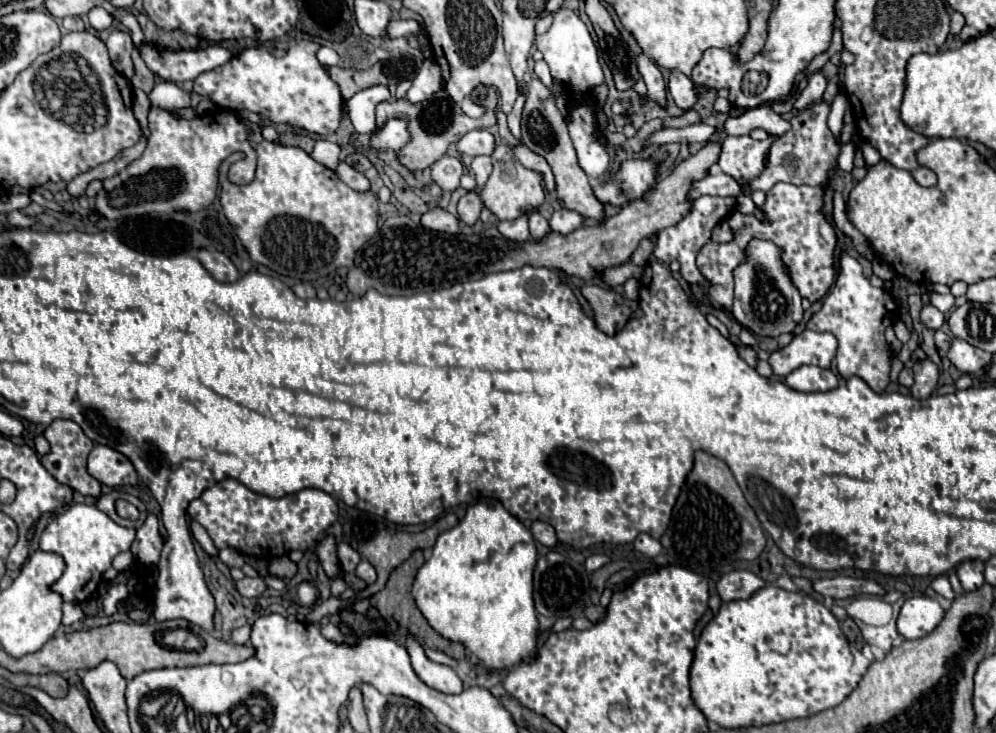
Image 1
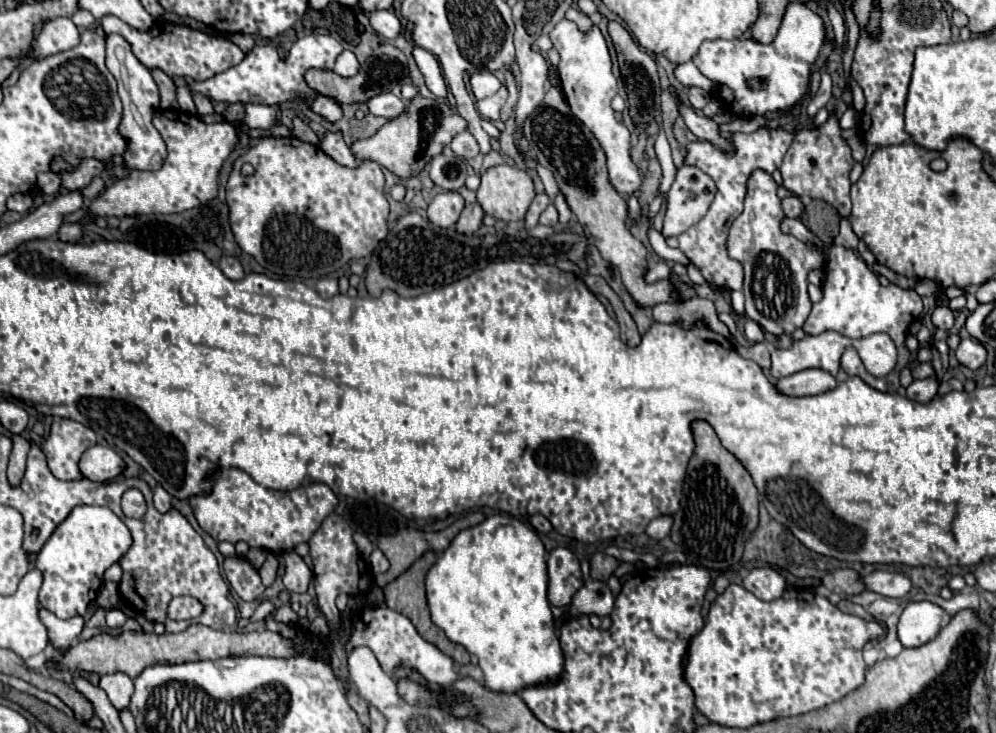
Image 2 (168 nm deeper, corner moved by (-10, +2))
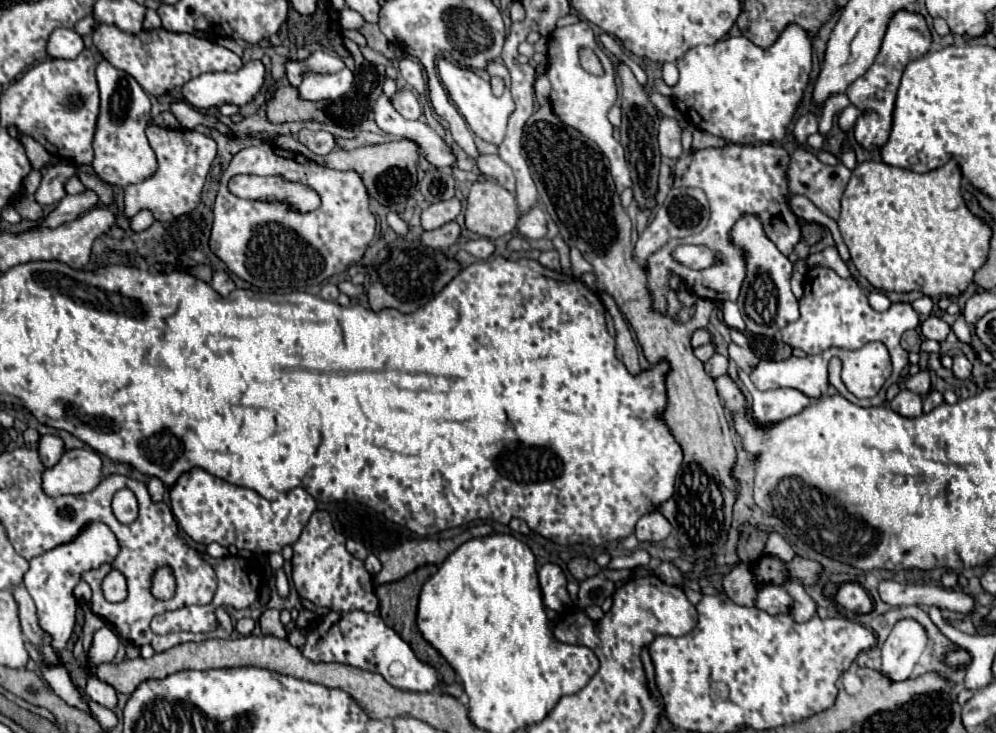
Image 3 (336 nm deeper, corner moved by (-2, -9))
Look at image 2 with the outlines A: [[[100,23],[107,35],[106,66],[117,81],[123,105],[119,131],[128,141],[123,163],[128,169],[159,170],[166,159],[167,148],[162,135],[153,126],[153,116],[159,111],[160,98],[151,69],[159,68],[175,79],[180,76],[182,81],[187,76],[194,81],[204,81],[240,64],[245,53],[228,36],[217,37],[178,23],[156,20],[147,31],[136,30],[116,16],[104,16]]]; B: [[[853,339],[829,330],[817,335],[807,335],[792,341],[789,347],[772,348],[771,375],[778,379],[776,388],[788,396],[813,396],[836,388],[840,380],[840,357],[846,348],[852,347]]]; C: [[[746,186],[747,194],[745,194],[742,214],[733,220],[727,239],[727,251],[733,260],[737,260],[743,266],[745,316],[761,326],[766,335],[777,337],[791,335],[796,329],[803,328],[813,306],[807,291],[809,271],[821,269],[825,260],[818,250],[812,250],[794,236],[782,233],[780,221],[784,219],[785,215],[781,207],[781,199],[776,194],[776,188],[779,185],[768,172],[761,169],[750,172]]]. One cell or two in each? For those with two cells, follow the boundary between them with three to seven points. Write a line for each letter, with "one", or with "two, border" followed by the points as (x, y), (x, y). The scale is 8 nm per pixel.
A: two, border (107, 35), (109, 33), (121, 35), (129, 43), (133, 53), (150, 69)
B: two, border (837, 377), (820, 367), (807, 367), (778, 379)
C: one

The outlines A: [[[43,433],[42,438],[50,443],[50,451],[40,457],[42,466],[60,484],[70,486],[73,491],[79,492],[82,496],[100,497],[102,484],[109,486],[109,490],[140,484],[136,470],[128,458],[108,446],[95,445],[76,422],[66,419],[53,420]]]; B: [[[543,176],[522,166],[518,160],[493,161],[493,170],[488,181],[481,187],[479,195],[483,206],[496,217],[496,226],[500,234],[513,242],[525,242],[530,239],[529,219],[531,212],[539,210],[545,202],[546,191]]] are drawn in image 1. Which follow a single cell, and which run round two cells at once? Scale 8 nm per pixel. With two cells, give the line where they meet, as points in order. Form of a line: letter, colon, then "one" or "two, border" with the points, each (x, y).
A: two, border (94, 444), (89, 451), (85, 466), (87, 471), (101, 484)
B: two, border (530, 213), (524, 211), (512, 219), (499, 220), (497, 222)

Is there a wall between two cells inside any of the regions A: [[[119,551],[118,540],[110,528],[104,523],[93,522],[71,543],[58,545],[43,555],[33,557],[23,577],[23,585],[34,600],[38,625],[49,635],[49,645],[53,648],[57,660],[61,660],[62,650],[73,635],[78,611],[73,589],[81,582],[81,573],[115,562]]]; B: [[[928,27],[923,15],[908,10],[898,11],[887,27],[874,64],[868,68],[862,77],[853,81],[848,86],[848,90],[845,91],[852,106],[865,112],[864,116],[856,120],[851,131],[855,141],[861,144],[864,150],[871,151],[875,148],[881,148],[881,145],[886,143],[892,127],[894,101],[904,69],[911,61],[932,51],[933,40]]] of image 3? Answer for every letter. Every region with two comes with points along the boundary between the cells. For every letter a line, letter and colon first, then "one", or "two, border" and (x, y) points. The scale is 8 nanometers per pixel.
A: one
B: one

